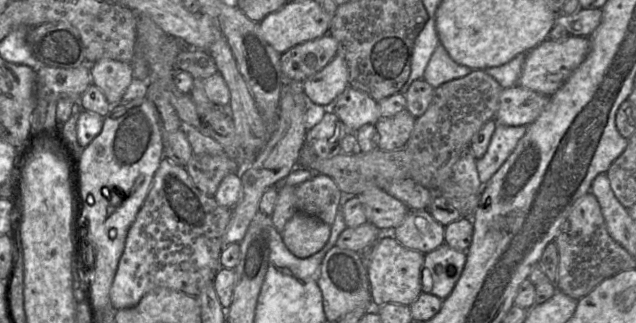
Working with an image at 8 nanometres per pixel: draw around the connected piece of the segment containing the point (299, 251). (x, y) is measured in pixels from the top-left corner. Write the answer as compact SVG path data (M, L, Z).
M296 211L280 234L287 249L297 258L303 259L320 251L327 243L330 232L330 225Z

